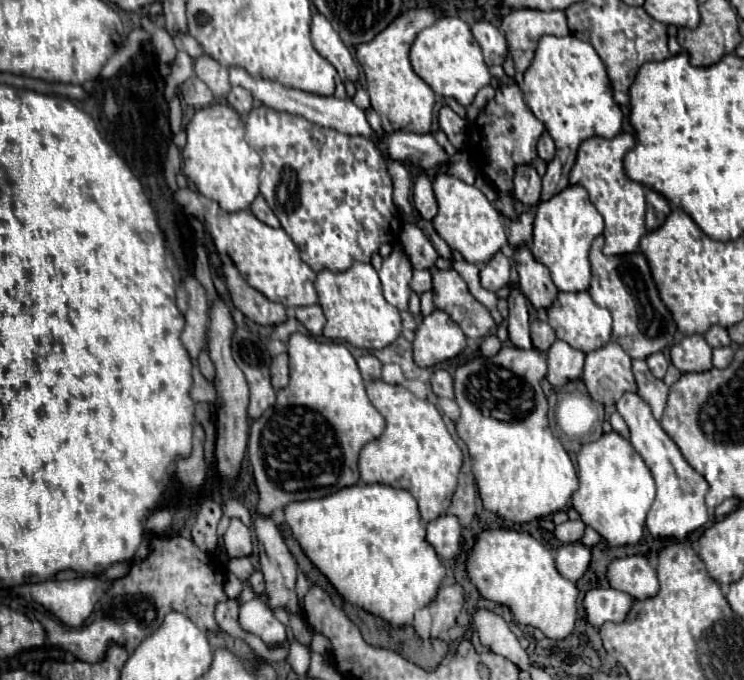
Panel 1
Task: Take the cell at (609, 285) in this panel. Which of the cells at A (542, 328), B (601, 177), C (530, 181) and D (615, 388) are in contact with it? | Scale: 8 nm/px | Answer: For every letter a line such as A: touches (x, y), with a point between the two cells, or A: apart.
A: apart
B: touches (613, 255)
C: apart
D: touches (622, 348)

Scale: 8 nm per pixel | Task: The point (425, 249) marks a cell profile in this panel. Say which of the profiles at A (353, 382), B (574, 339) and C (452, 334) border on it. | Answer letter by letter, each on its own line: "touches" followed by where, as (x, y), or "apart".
A: apart
B: apart
C: apart

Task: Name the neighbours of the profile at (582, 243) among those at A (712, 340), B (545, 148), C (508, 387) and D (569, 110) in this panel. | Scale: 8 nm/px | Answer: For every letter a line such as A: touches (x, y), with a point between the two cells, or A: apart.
A: apart
B: apart
C: apart
D: touches (555, 194)

